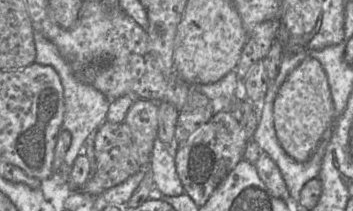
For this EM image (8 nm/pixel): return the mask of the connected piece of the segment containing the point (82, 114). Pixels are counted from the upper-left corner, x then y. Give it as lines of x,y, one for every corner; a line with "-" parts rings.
34,31
33,38
36,50
35,62
40,65
51,66
61,80
65,110
60,131
66,130
71,134
71,145
65,155
66,164
63,166
59,165
59,169
56,169
56,157
54,154
52,175
59,175
65,181
71,181
71,169
74,161
80,154
82,154
83,145
89,134
95,132
98,127
106,121
110,101
100,91
90,85
79,82
74,77
68,62
64,59
58,48
52,42
47,40
37,31

